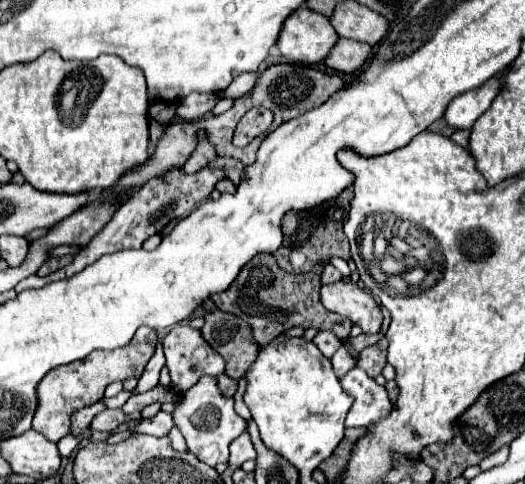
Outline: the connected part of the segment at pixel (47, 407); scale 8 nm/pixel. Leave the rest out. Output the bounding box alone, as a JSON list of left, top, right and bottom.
[32,327,156,441]

